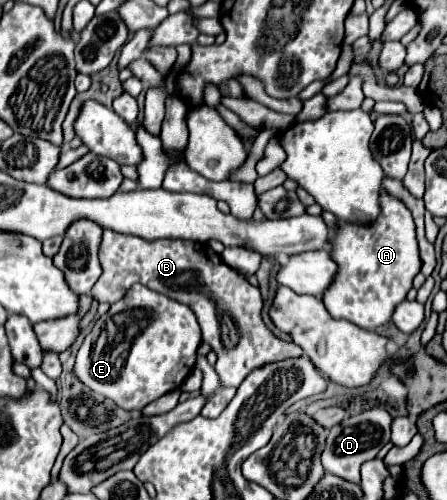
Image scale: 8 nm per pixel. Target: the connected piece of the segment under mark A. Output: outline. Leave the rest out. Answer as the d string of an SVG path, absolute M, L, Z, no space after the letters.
M384 189L384 193L380 193L380 217L376 217L372 225L338 221L338 229L334 235L330 235L328 245L330 257L340 269L336 281L332 281L328 291L322 295L328 313L334 319L348 319L354 325L370 331L386 325L394 307L406 299L412 279L422 267L414 221L406 205L388 195Z

